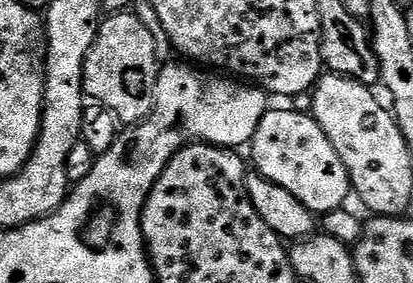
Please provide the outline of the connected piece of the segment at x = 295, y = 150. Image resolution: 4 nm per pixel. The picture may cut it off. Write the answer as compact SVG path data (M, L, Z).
M285 108L266 112L253 135L252 148L251 164L257 167L256 175L275 182L275 186L283 186L287 194L295 194L307 210L324 214L346 207L345 199L351 196L349 171L312 115L288 112Z

